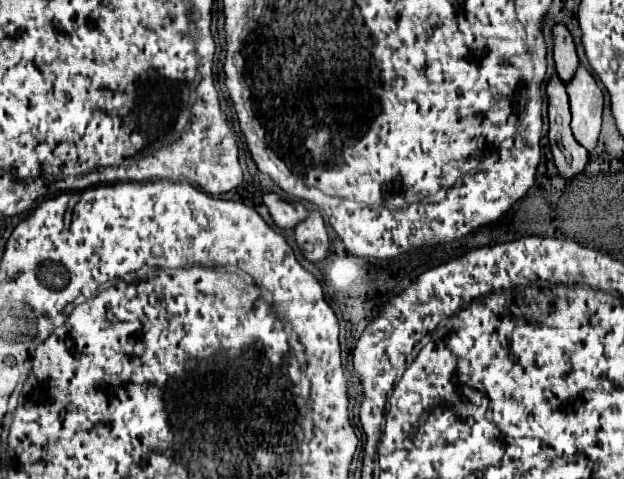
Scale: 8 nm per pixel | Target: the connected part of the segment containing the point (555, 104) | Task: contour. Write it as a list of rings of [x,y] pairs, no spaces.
[[[553,74],[545,86],[549,98],[549,144],[561,176],[571,178],[579,174],[587,164],[587,150],[573,138],[569,122],[569,100],[565,84]]]

